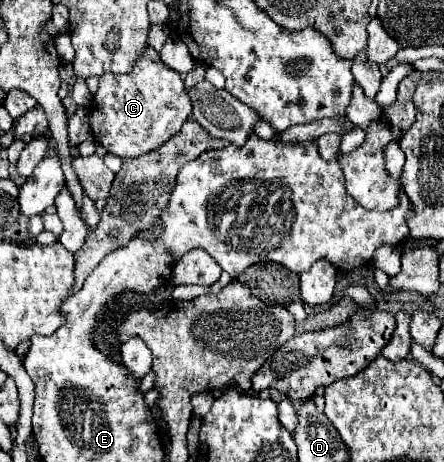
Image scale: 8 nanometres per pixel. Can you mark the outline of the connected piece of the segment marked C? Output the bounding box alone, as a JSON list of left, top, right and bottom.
[90,48,192,158]

